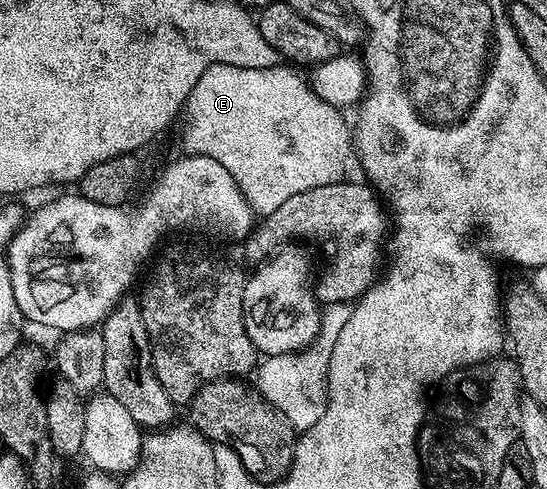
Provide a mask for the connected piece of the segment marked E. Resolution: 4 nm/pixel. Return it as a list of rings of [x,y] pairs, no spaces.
[[[220,63],[209,65],[209,69],[201,73],[201,81],[193,85],[185,104],[188,119],[182,150],[189,155],[211,157],[225,165],[229,177],[233,177],[255,213],[277,209],[281,201],[289,201],[293,193],[305,193],[305,189],[317,189],[317,185],[344,182],[347,155],[349,159],[353,151],[353,137],[348,120],[347,123],[343,120],[344,112],[329,105],[329,101],[321,101],[310,82],[294,70],[298,71],[291,65],[267,69],[245,69]]]

